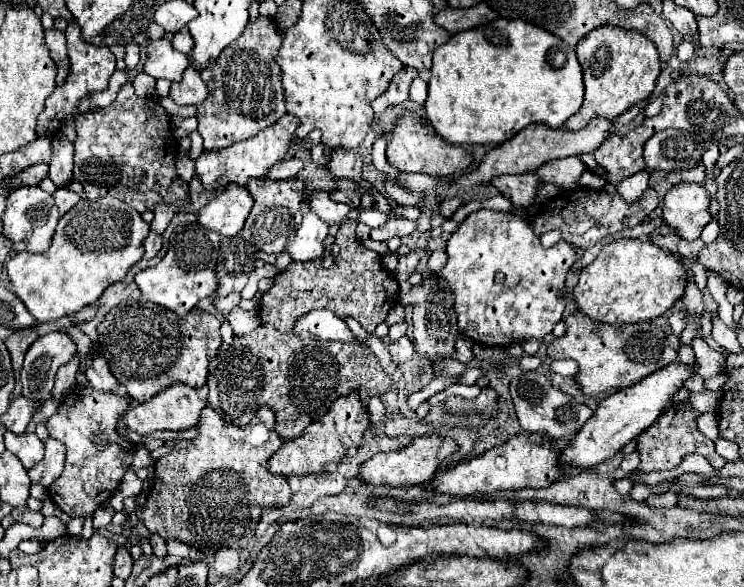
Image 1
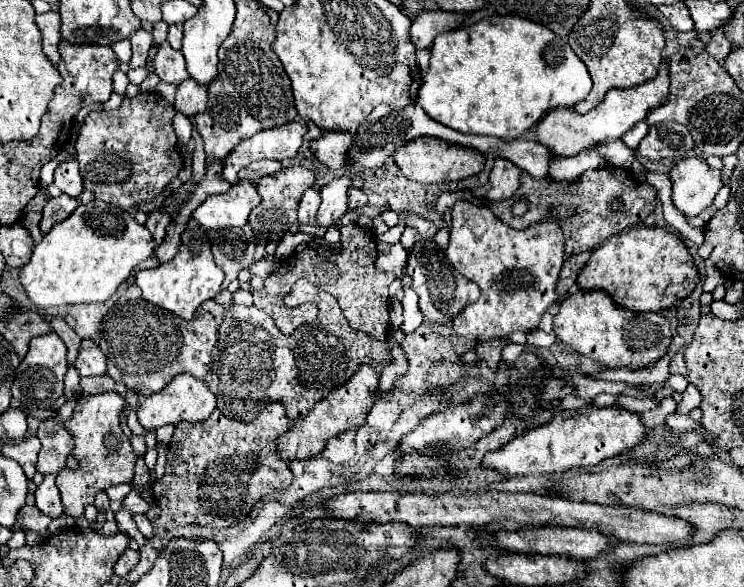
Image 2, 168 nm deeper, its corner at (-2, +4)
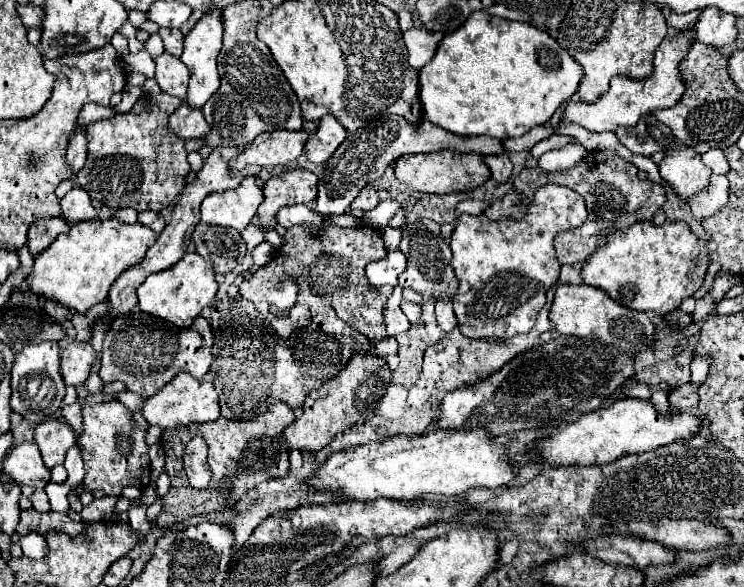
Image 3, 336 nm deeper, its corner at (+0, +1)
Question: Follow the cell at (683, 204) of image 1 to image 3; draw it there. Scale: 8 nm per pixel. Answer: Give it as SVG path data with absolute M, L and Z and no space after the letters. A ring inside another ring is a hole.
M689 147L669 151L659 163L659 171L683 201L691 201L697 193L705 191L711 181L711 169L701 161L701 155Z

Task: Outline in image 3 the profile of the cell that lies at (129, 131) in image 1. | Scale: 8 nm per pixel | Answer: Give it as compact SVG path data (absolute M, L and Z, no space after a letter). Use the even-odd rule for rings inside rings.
M169 93L143 95L129 113L87 125L87 163L77 173L77 179L91 199L107 207L133 207L155 213L177 199L191 169L183 147L185 141L169 129L169 115L179 103L181 99Z

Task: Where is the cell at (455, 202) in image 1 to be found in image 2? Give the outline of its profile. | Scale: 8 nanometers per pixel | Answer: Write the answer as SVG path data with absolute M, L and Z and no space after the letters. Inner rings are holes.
M497 158L489 176L489 182L483 188L473 190L473 194L483 196L487 200L505 200L511 198L513 192L519 188L519 174L521 170L503 158Z

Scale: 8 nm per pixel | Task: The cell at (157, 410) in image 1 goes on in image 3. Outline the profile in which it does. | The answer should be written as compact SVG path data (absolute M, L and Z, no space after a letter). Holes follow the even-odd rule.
M179 373L165 389L161 389L157 395L149 397L143 405L143 417L149 425L157 425L161 429L173 429L179 425L191 425L191 423L209 423L219 419L219 395L213 387L213 383L205 379L193 379L189 373Z

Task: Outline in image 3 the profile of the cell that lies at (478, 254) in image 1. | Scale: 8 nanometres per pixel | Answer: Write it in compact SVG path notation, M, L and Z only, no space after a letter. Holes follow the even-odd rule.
M545 185L537 189L535 199L529 205L529 213L521 221L491 221L483 213L461 213L449 243L453 251L451 267L459 279L453 309L461 333L471 339L509 339L527 333L545 305L545 293L559 279L561 263L555 255L553 237L559 231L581 227L585 219L585 199L559 185Z

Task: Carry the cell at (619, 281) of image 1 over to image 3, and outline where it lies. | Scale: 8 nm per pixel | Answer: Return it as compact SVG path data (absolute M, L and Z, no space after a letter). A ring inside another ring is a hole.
M651 221L637 223L627 231L613 233L609 243L589 257L581 269L581 279L585 285L603 289L629 309L667 315L703 285L709 265L709 249L705 245L681 221L665 221L659 227Z

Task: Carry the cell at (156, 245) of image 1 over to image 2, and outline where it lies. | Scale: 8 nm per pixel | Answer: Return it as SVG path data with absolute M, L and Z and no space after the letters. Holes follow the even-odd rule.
M155 210L155 212L151 212L151 214L147 216L145 228L151 232L151 236L153 236L153 240L155 240L157 244L163 242L163 238L165 238L165 228L167 228L169 222L171 222L171 214L169 214L167 210Z

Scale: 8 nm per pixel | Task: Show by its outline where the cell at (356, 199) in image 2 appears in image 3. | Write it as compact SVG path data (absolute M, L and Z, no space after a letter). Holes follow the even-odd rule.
M363 187L359 191L359 195L351 203L351 209L363 209L363 211L371 211L373 207L377 207L379 203L379 195L373 187Z

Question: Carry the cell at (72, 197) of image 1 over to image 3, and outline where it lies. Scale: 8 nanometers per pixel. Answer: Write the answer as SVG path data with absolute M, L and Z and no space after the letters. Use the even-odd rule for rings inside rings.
M51 217L51 219L37 219L33 221L33 225L29 227L29 251L41 253L41 249L49 247L49 243L53 243L53 237L61 235L61 233L69 233L69 221L65 221L65 217Z

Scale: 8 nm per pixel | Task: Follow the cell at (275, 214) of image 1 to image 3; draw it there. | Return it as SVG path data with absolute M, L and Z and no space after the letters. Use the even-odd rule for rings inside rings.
M293 169L267 179L263 185L265 201L257 209L263 231L277 227L277 211L293 203L311 203L317 197L317 177L303 169Z

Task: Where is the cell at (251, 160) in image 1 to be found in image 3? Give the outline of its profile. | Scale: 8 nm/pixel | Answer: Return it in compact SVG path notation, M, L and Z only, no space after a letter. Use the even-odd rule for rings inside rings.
M305 129L299 131L277 131L277 139L271 133L261 133L253 143L243 149L243 153L231 163L235 169L243 169L247 165L289 165L295 161L305 147L309 133Z

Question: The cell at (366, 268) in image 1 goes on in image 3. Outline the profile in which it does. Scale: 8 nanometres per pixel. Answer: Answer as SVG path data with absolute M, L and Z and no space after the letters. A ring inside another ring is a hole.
M327 225L321 231L321 239L317 239L313 233L305 231L303 227L293 227L283 235L283 239L285 239L285 245L279 249L279 253L267 265L259 267L249 281L239 285L241 297L251 301L257 307L257 311L265 315L265 319L273 325L277 335L289 337L291 331L297 327L295 323L289 321L289 313L279 309L275 301L275 293L281 291L281 285L289 277L305 279L315 295L327 297L333 303L335 313L347 325L367 335L371 341L373 341L373 333L377 333L375 335L377 341L387 335L385 321L383 321L383 303L386 304L388 297L382 293L379 295L379 291L367 283L367 277L363 273L369 261L379 261L387 255L377 229L367 225L353 227L353 229Z

